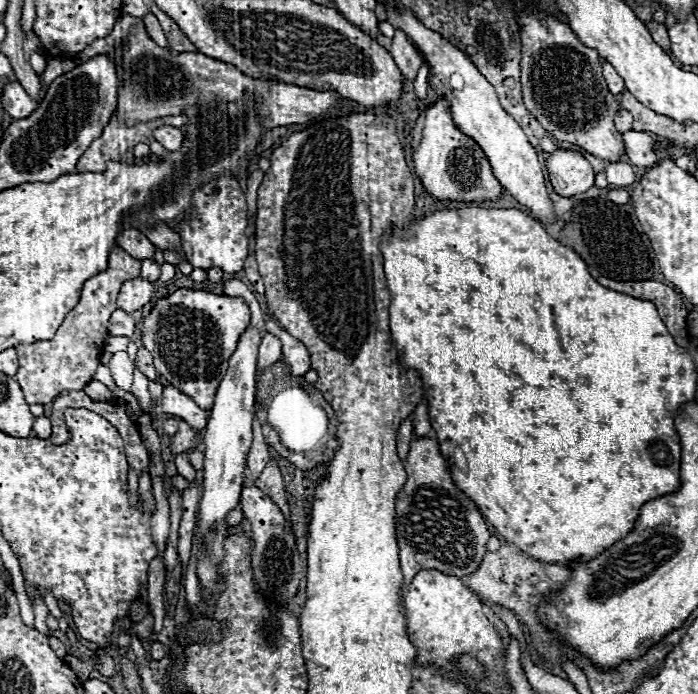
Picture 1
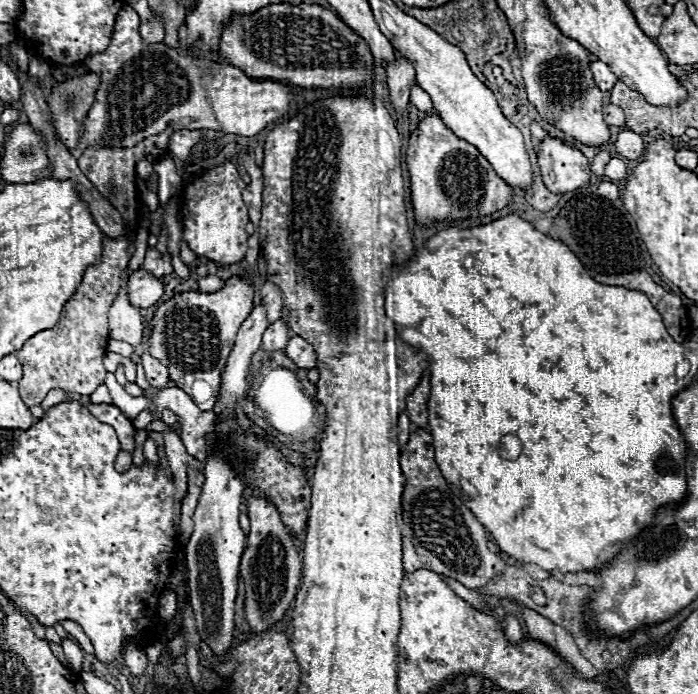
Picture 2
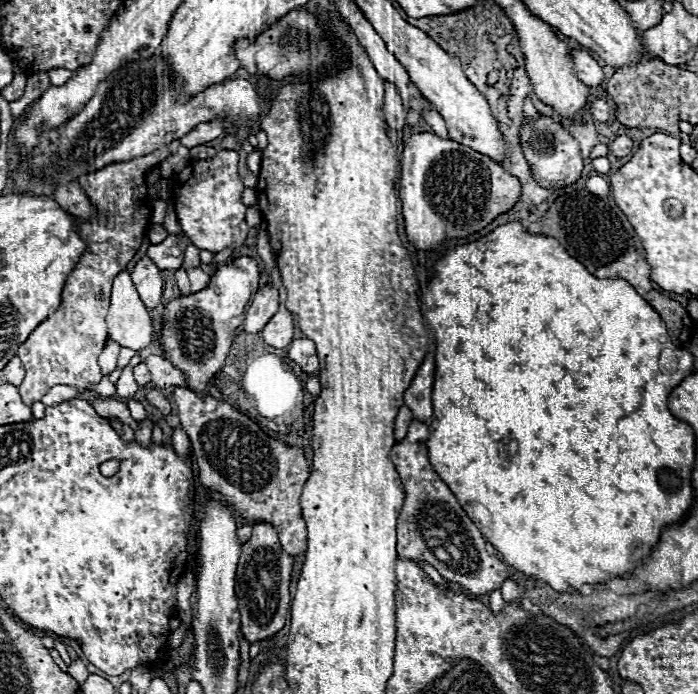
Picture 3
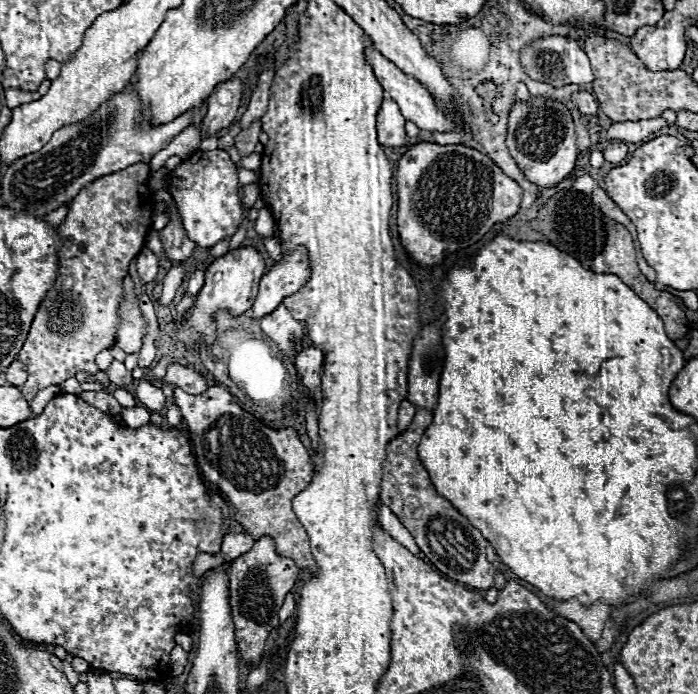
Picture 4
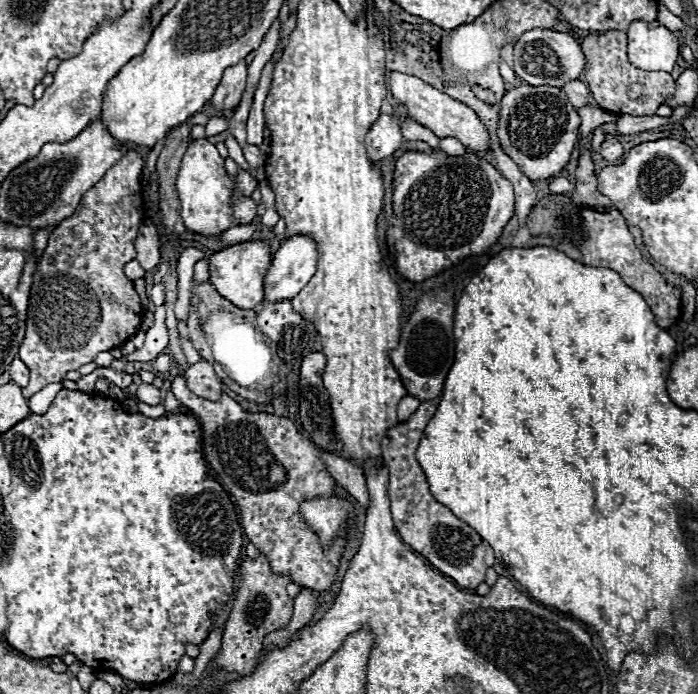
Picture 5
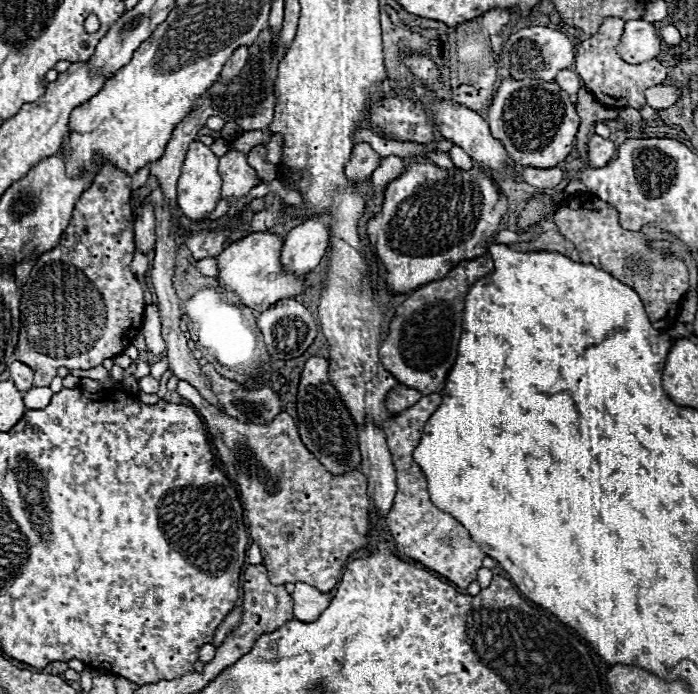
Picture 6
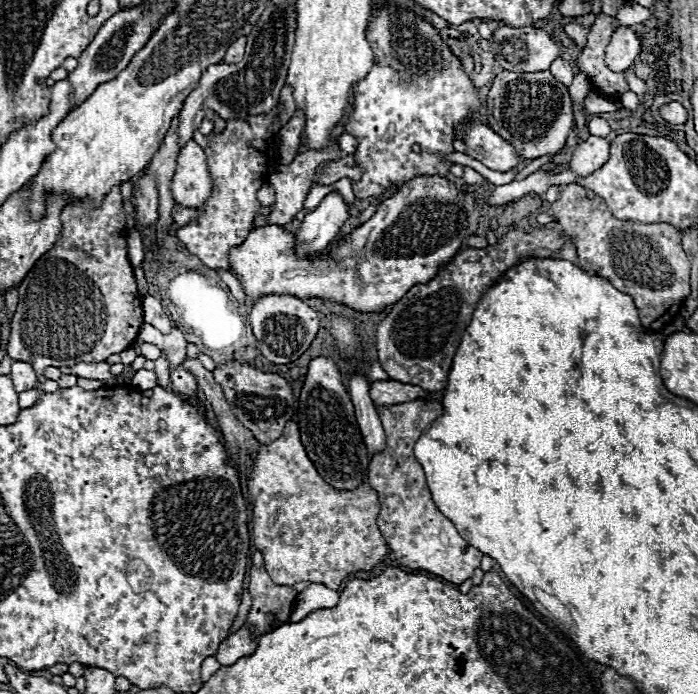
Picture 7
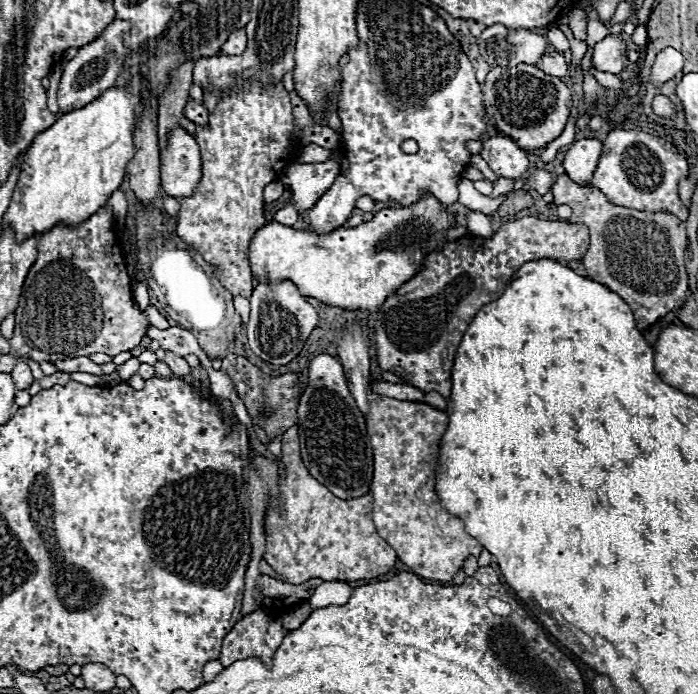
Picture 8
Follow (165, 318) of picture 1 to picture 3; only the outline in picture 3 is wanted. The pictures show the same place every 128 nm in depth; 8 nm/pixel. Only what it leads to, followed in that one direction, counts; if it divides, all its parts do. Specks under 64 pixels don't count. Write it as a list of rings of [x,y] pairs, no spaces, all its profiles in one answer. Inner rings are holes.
[[[242,256],[230,264],[218,266],[204,290],[168,302],[164,310],[160,342],[164,348],[164,356],[186,374],[188,388],[192,392],[200,396],[208,394],[208,382],[222,368],[228,356],[234,330],[244,322],[248,302],[258,288],[258,280],[260,270],[256,260],[252,260],[250,256]],[[208,328],[212,330],[212,336],[208,336]]]

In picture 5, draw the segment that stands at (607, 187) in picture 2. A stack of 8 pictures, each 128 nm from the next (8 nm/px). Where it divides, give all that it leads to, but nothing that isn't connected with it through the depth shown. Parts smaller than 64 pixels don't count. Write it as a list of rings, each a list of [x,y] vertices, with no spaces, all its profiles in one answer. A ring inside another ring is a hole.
[[[556,174],[556,176],[548,178],[546,182],[548,182],[550,192],[554,192],[554,194],[564,194],[564,192],[572,192],[574,190],[574,182],[568,182],[562,174]]]

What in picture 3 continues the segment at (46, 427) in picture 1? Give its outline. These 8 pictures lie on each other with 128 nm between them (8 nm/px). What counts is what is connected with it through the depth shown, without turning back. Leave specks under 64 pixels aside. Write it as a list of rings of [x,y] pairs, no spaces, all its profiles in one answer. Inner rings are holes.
[[[60,384],[60,386],[54,386],[44,398],[42,398],[42,404],[44,406],[50,406],[50,404],[60,404],[62,400],[70,400],[70,398],[78,398],[84,390],[76,388],[76,386],[68,386],[68,384]]]

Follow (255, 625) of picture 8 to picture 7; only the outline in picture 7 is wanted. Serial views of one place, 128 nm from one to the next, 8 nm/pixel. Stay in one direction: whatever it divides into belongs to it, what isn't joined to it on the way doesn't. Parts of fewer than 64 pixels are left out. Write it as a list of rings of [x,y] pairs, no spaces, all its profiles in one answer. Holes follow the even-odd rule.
[[[240,628],[236,632],[232,632],[218,648],[218,662],[222,666],[230,666],[234,664],[238,658],[242,656],[250,656],[254,654],[258,648],[258,636],[252,634],[250,628]]]

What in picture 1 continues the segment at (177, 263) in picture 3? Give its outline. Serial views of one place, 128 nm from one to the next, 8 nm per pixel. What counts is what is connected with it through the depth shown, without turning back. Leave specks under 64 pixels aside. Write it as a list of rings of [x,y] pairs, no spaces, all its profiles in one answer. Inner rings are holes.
[[[142,260],[142,274],[144,280],[158,280],[160,278],[160,264],[156,264],[156,260]]]

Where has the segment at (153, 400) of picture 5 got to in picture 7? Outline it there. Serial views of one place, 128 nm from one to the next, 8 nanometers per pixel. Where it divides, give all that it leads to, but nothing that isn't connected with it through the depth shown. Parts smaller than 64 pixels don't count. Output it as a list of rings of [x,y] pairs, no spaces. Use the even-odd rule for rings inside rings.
[[[140,368],[136,370],[136,374],[132,376],[132,386],[140,388],[140,390],[148,390],[156,384],[156,374],[152,370],[146,370],[146,368]]]

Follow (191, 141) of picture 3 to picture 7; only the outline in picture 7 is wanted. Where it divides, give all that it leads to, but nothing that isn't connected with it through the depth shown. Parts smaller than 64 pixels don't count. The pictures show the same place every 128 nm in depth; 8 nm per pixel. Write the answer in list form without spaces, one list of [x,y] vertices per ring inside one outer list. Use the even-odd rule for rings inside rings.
[[[240,36],[240,38],[226,50],[224,62],[226,62],[226,64],[236,64],[236,62],[240,62],[242,56],[244,56],[244,46],[246,46],[246,38]]]

